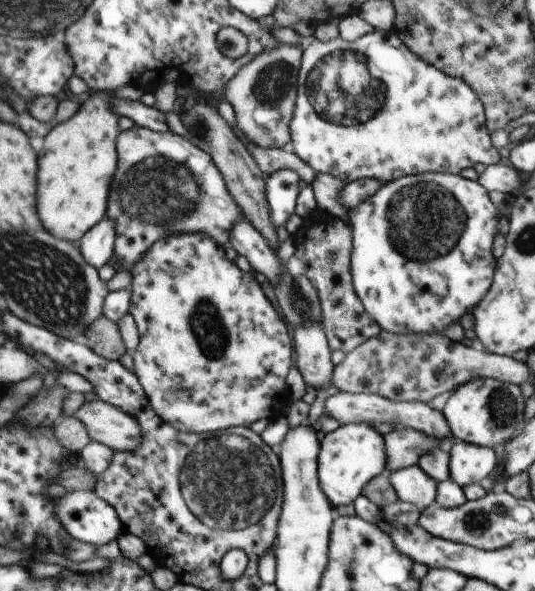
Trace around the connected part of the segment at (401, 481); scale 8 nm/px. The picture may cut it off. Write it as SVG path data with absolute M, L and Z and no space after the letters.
M418 465L387 473L399 500L409 502L422 512L436 501L438 483Z

